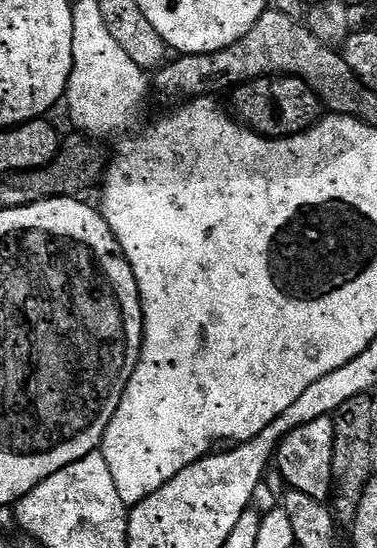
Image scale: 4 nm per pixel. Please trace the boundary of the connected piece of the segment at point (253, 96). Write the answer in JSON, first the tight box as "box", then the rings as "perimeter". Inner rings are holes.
{"box":[231,75,322,137],"perimeter":[[[273,75],[259,77],[231,90],[235,120],[243,123],[261,137],[299,137],[307,133],[322,117],[320,99],[302,79]],[[236,112],[236,113],[235,113]]]}

